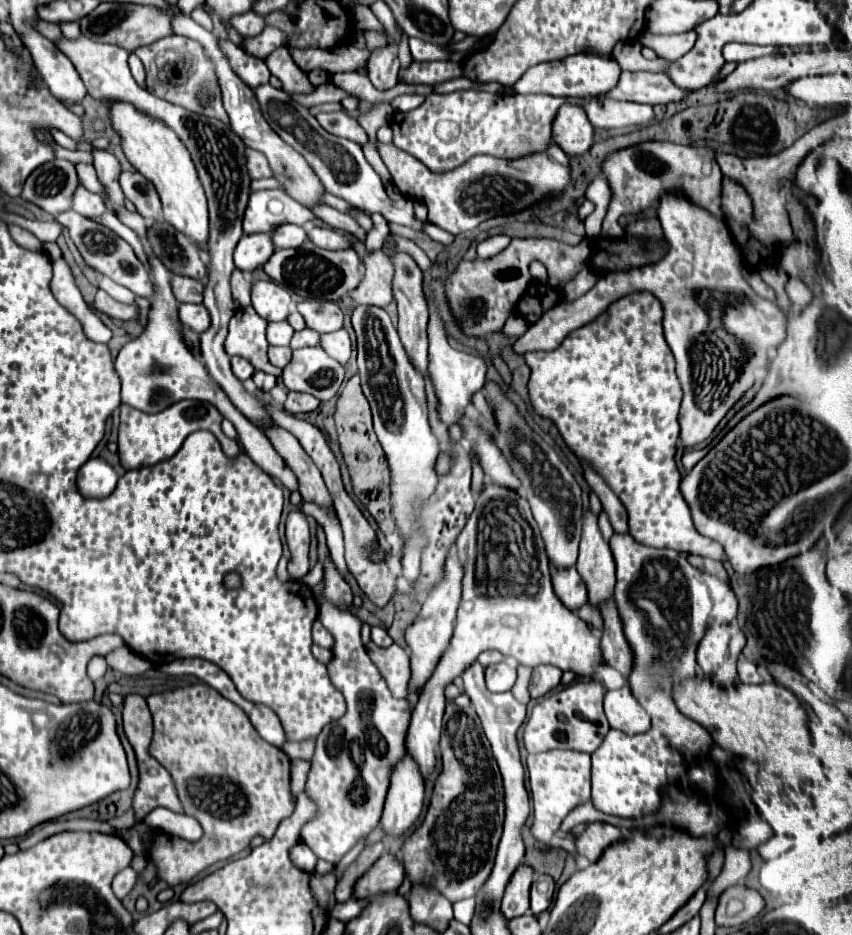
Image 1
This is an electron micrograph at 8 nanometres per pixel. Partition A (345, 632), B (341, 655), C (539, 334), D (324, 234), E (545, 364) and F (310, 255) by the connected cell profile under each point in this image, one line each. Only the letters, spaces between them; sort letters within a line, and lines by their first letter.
A B
C
D
E
F

